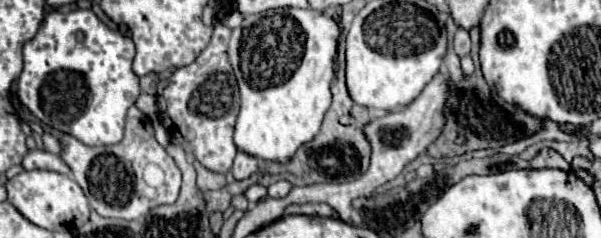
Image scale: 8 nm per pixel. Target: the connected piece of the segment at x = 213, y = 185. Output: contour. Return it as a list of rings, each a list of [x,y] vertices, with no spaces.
[[[195,161],[193,165],[197,169],[197,187],[201,191],[205,191],[205,189],[221,189],[221,173],[207,171],[199,161]]]

